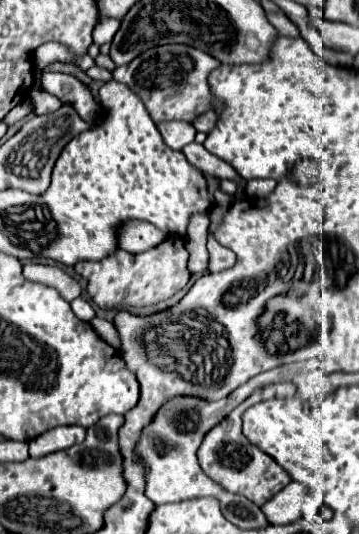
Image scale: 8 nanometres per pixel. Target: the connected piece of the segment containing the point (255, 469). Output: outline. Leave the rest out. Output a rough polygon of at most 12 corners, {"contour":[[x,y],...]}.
{"contour":[[291,383],[255,389],[205,435],[203,473],[259,507],[291,477],[241,433],[259,401],[293,397]]}

